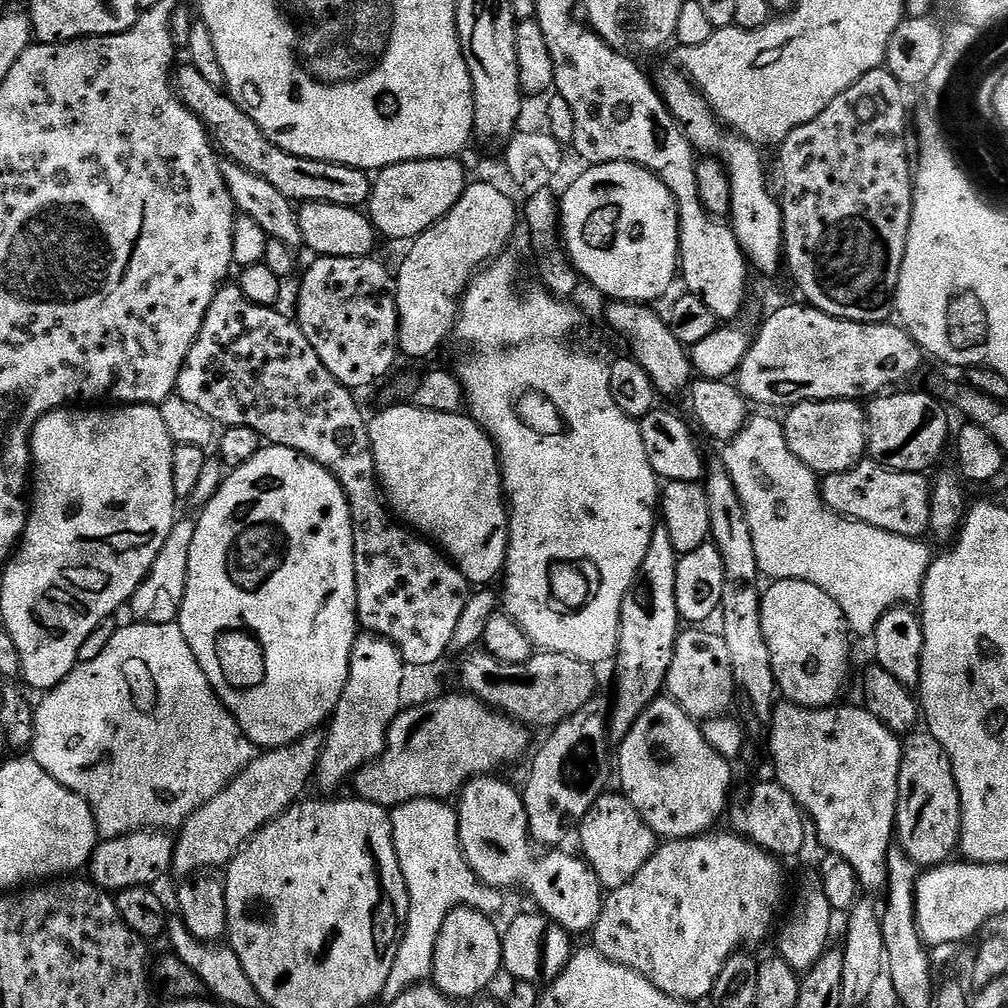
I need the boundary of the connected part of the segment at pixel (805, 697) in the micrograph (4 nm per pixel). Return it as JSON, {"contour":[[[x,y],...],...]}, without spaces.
{"contour":[[[773,580],[763,589],[760,597],[760,621],[762,622],[762,634],[766,634],[766,646],[770,646],[770,662],[774,666],[779,695],[787,703],[798,704],[801,708],[833,707],[839,701],[836,699],[843,694],[844,687],[848,684],[848,671],[852,668],[852,644],[848,641],[850,629],[847,620],[844,618],[842,606],[838,606],[838,602],[834,602],[834,598],[830,598],[830,594],[826,594],[826,590],[818,590],[818,586],[814,586],[810,582],[802,582],[801,580]]]}

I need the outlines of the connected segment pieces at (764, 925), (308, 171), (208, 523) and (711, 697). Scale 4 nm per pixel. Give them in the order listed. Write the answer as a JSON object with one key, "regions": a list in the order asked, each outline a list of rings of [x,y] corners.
{"regions":[[[[705,834],[694,836],[690,840],[669,840],[661,843],[656,853],[626,882],[626,886],[613,888],[603,897],[601,914],[590,931],[591,943],[596,951],[601,952],[607,960],[618,966],[626,966],[634,970],[642,978],[646,978],[662,994],[673,996],[676,1000],[695,1002],[703,998],[711,997],[714,990],[714,982],[718,982],[718,974],[722,974],[722,966],[737,952],[741,951],[744,944],[760,944],[768,936],[768,931],[777,923],[776,911],[780,908],[780,899],[784,896],[784,876],[779,872],[781,861],[770,852],[753,844],[751,840],[739,834],[727,834],[728,836],[716,836],[717,834]]],[[[177,67],[174,72],[174,87],[181,102],[204,125],[215,147],[223,155],[257,175],[259,179],[265,179],[288,201],[337,204],[355,209],[367,205],[373,181],[365,169],[302,158],[274,146],[274,142],[270,142],[266,134],[262,134],[260,127],[235,104],[227,91],[210,86],[210,82],[206,82],[206,78],[202,78],[196,68]]],[[[279,446],[261,447],[260,452],[250,458],[250,462],[231,469],[225,475],[220,489],[203,507],[196,520],[194,542],[190,546],[186,594],[178,616],[182,634],[186,642],[190,642],[190,650],[194,650],[194,658],[198,658],[198,666],[202,666],[216,697],[240,723],[241,732],[248,735],[253,745],[264,750],[283,748],[286,744],[302,739],[308,732],[317,731],[331,717],[332,711],[342,698],[342,690],[346,690],[350,674],[350,654],[358,635],[352,515],[340,483],[309,456]]],[[[688,626],[676,638],[674,658],[670,662],[666,692],[685,714],[697,722],[722,716],[729,711],[732,699],[738,696],[732,673],[730,650],[719,631],[707,632],[704,626]]]]}

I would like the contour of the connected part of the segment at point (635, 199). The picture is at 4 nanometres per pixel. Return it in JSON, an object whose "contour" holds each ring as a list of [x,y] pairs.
{"contour":[[[630,162],[594,164],[559,197],[560,234],[562,247],[572,265],[585,281],[588,280],[609,301],[625,300],[651,305],[652,300],[664,296],[672,279],[677,279],[680,262],[680,227],[676,200],[668,188],[650,170]]]}

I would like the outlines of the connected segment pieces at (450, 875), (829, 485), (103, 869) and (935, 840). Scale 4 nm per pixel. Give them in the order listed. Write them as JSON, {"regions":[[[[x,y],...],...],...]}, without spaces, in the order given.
{"regions":[[[[411,800],[396,805],[390,815],[394,850],[408,887],[408,921],[404,923],[404,936],[398,946],[398,958],[394,958],[394,970],[390,970],[390,978],[386,978],[382,1000],[388,1006],[394,998],[402,998],[407,988],[425,983],[431,977],[442,922],[446,922],[455,908],[467,906],[497,914],[504,908],[505,896],[501,889],[484,884],[468,865],[460,844],[457,809],[451,803]]],[[[871,458],[861,460],[845,472],[824,476],[820,486],[820,497],[829,512],[878,526],[896,536],[913,538],[923,537],[929,531],[931,492],[927,475],[918,472],[891,472]]],[[[145,830],[142,832],[132,832],[128,836],[113,836],[105,839],[103,842],[97,843],[91,857],[91,883],[95,884],[97,888],[105,889],[112,894],[122,891],[124,888],[142,888],[155,885],[155,880],[160,880],[164,875],[169,875],[172,872],[173,851],[173,837],[164,830]]],[[[927,730],[909,732],[902,740],[894,840],[924,870],[945,863],[960,843],[960,795],[952,763],[942,742]]]]}

